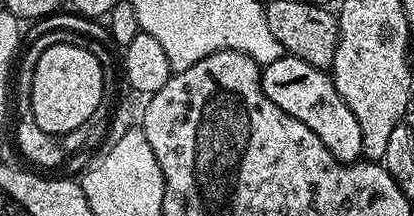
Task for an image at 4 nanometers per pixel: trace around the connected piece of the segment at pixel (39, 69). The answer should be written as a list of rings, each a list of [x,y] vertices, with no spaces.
[[[56,45],[48,47],[36,62],[31,85],[31,111],[33,128],[47,135],[78,133],[89,126],[98,112],[104,91],[104,71],[96,55],[84,47]]]

